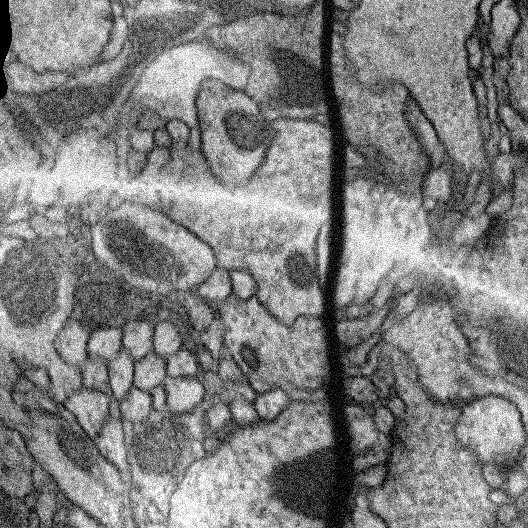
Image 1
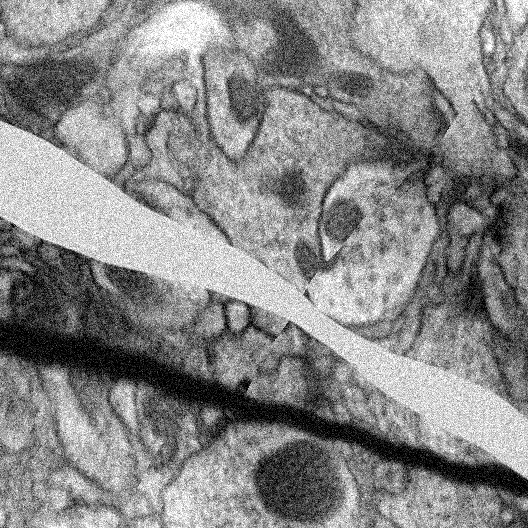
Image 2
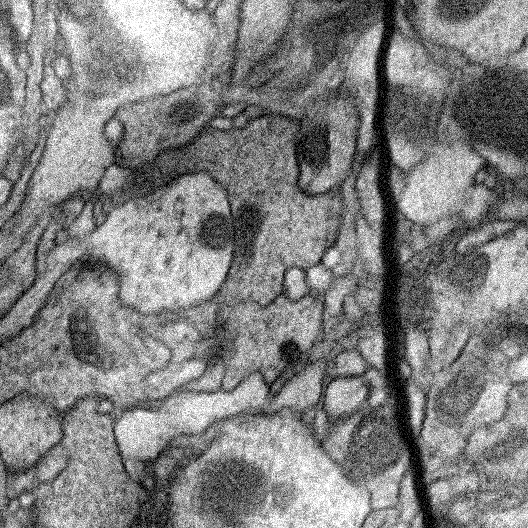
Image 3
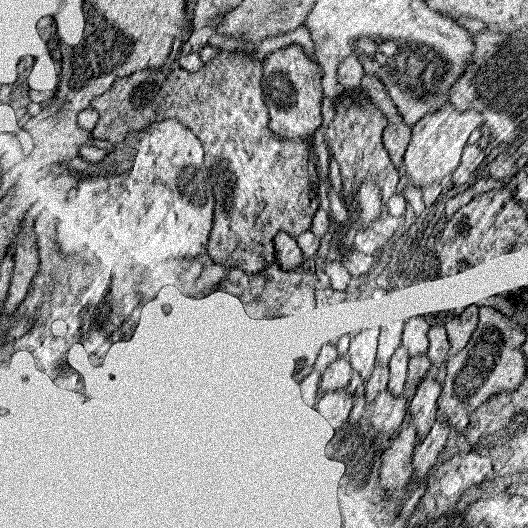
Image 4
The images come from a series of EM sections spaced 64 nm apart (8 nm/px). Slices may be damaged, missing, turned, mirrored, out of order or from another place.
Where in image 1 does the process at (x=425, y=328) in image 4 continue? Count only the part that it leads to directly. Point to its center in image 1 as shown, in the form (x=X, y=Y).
(x=103, y=342)

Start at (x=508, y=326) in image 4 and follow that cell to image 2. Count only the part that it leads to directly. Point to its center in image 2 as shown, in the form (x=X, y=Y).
(x=97, y=444)

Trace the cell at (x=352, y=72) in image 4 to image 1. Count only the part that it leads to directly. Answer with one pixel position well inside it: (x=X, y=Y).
(x=179, y=131)

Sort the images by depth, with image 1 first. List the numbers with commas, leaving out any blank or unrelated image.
1, 2, 3, 4

